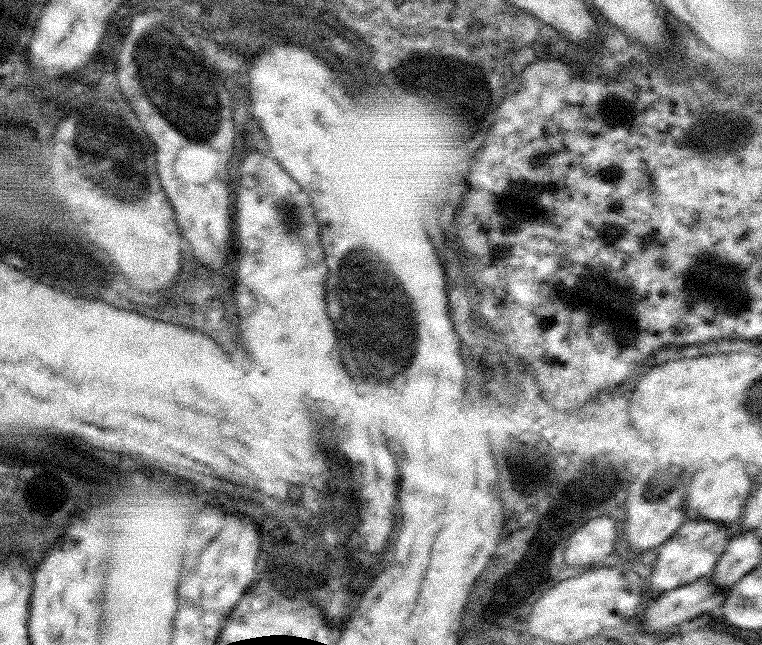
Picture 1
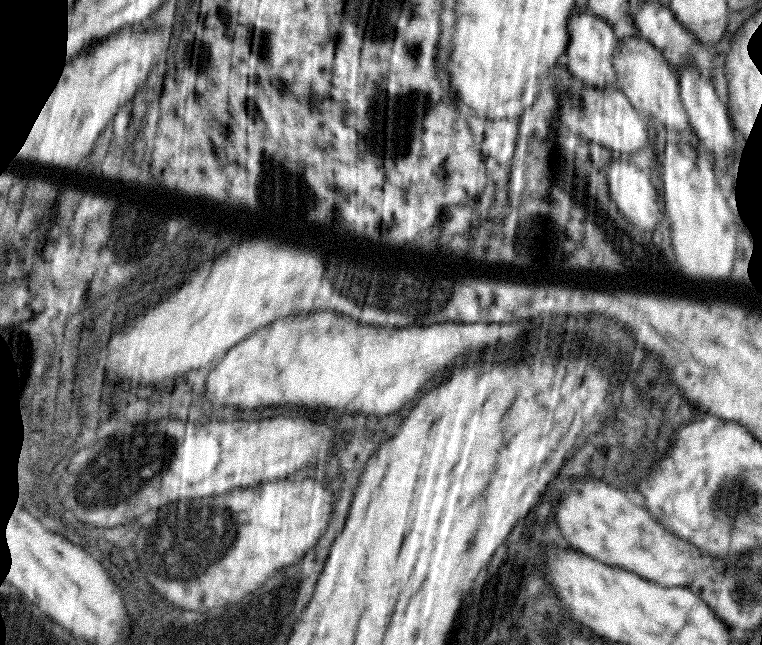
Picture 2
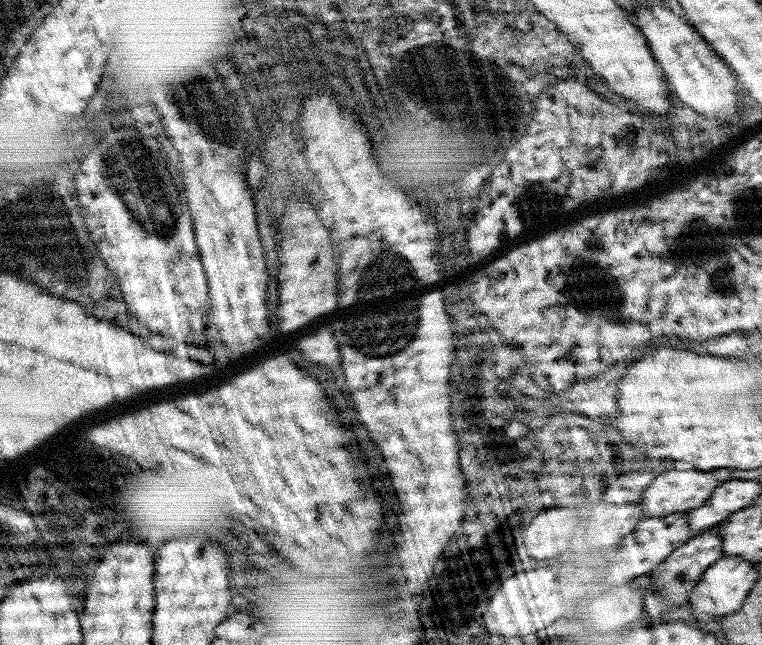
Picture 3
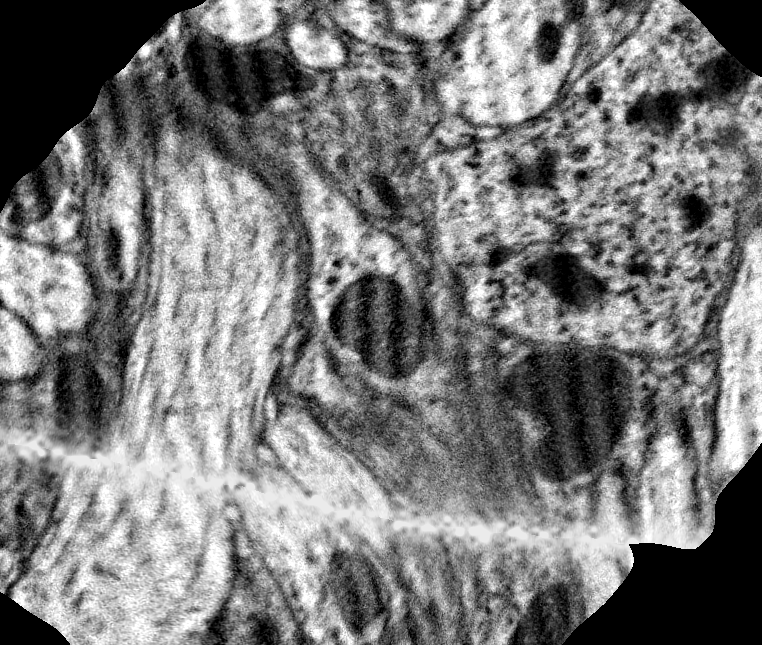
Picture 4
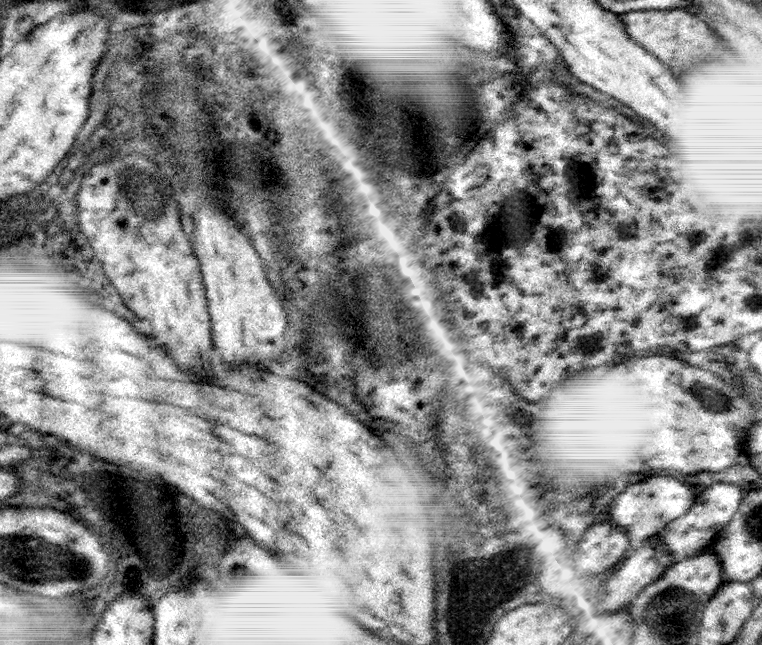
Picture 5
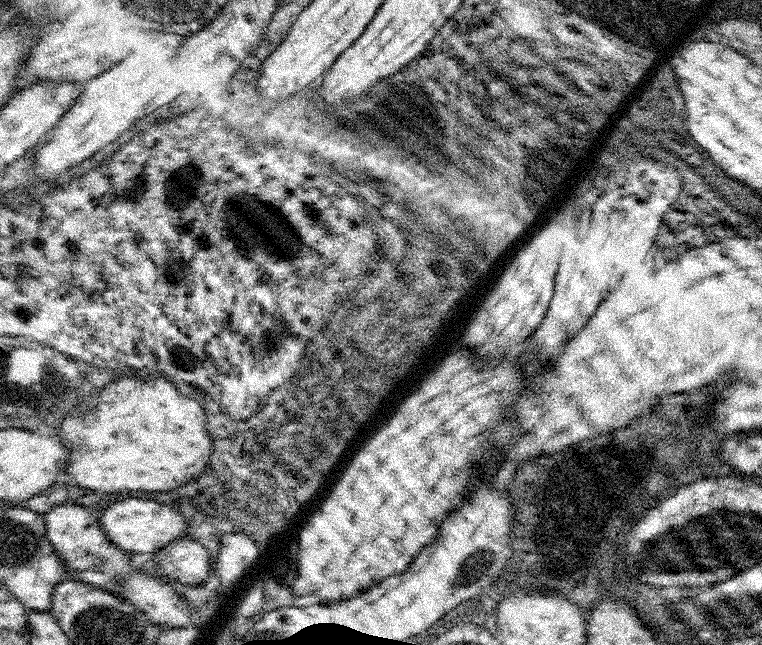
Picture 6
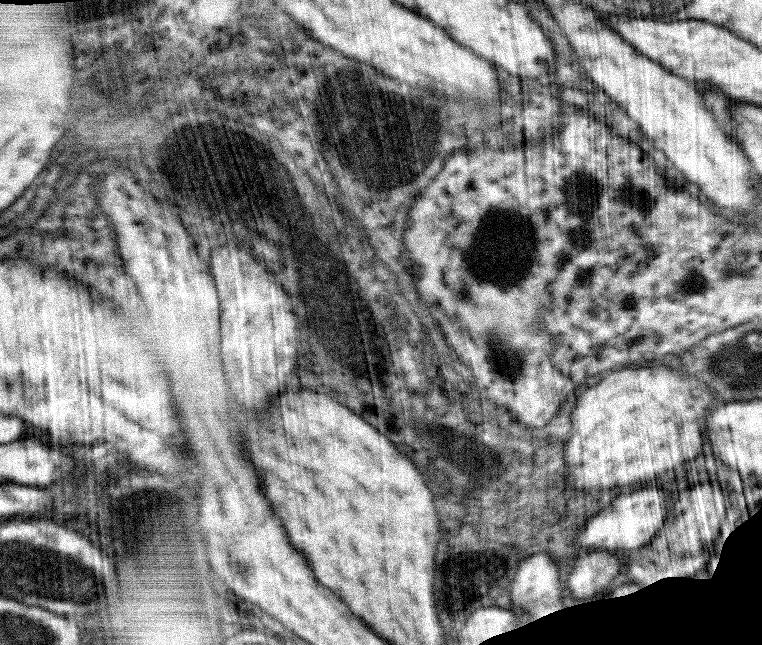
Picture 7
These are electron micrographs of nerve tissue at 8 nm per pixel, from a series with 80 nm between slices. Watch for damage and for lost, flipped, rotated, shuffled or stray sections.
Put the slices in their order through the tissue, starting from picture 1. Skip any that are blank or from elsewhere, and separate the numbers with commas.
1, 2, 3, 4, 5, 6, 7

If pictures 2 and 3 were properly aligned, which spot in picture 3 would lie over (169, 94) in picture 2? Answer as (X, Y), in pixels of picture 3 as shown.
(600, 97)

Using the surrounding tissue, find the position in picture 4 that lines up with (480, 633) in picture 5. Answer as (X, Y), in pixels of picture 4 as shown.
(208, 53)

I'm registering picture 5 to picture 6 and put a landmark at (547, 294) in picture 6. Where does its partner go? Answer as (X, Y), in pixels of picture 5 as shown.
(217, 334)

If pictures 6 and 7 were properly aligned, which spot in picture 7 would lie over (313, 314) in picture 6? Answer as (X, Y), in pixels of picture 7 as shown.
(473, 340)

